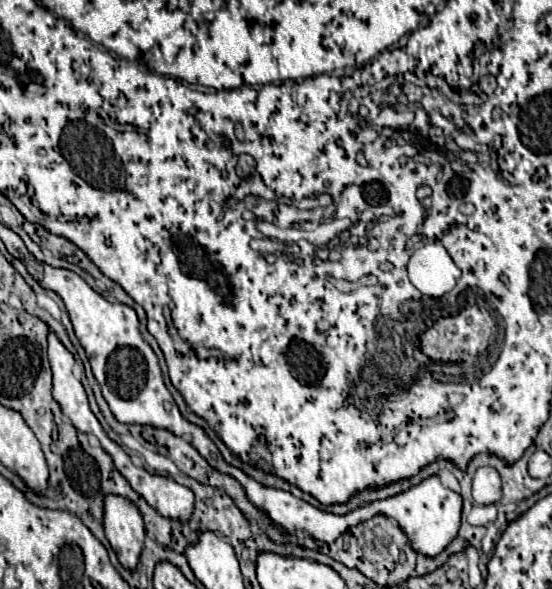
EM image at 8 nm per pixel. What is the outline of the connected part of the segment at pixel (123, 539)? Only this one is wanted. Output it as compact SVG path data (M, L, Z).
M104 496L104 532L122 566L134 570L144 544L144 520L126 496Z

